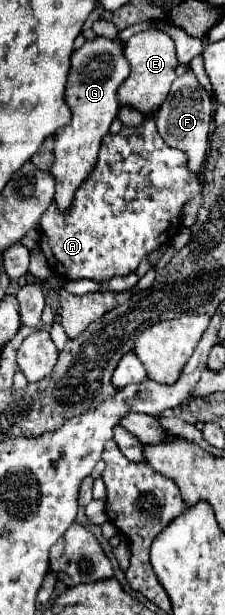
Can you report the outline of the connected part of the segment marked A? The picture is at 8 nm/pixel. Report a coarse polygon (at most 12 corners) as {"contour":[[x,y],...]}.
{"contour":[[156,114],[102,140],[62,212],[56,274],[106,282],[178,234],[204,184]]}

